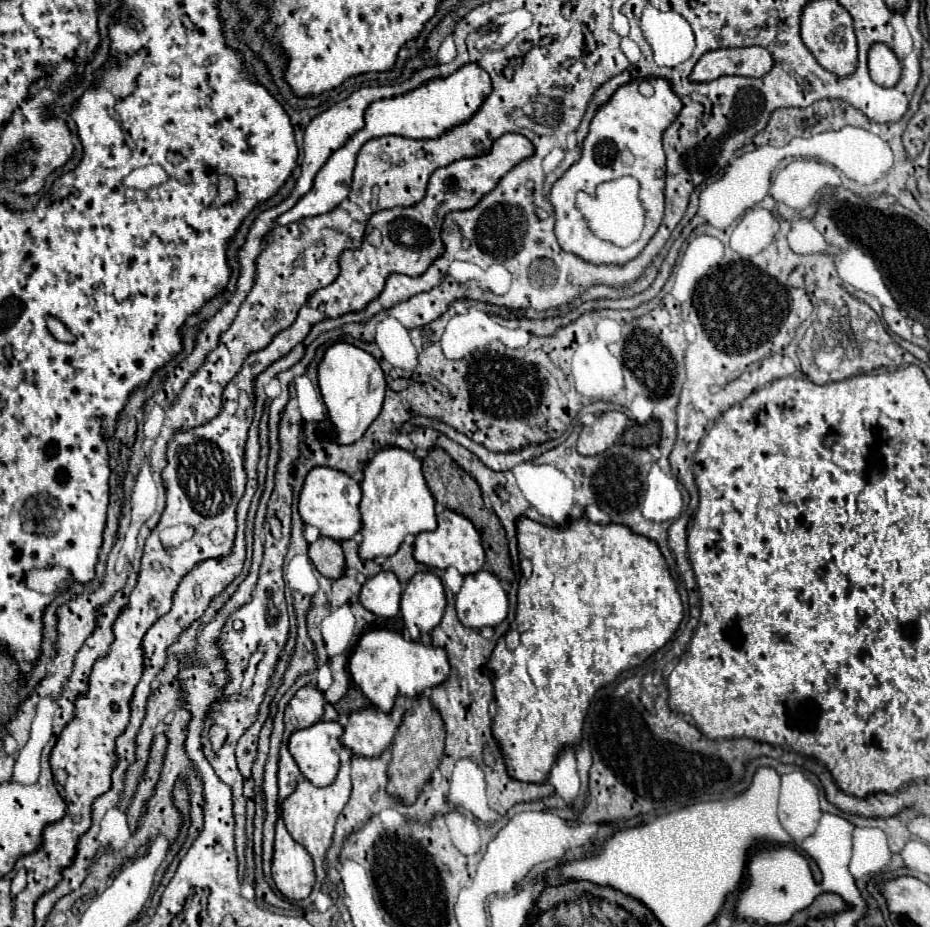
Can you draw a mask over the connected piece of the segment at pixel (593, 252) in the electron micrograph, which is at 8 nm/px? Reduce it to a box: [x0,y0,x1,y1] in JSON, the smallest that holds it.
[551,79,681,265]

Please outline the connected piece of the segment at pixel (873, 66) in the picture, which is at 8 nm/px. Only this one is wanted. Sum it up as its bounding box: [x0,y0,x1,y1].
[869,43,901,87]

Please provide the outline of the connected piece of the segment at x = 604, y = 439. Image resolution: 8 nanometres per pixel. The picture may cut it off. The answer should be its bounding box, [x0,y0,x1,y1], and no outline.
[577,411,629,455]

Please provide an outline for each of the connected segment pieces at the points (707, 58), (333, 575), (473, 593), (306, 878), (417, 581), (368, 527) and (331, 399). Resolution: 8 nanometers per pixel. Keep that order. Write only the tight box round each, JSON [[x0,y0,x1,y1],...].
[[689,47,775,83],[309,537,345,579],[455,571,509,631],[271,821,315,901],[401,573,445,641],[359,447,437,559],[319,343,385,445]]

